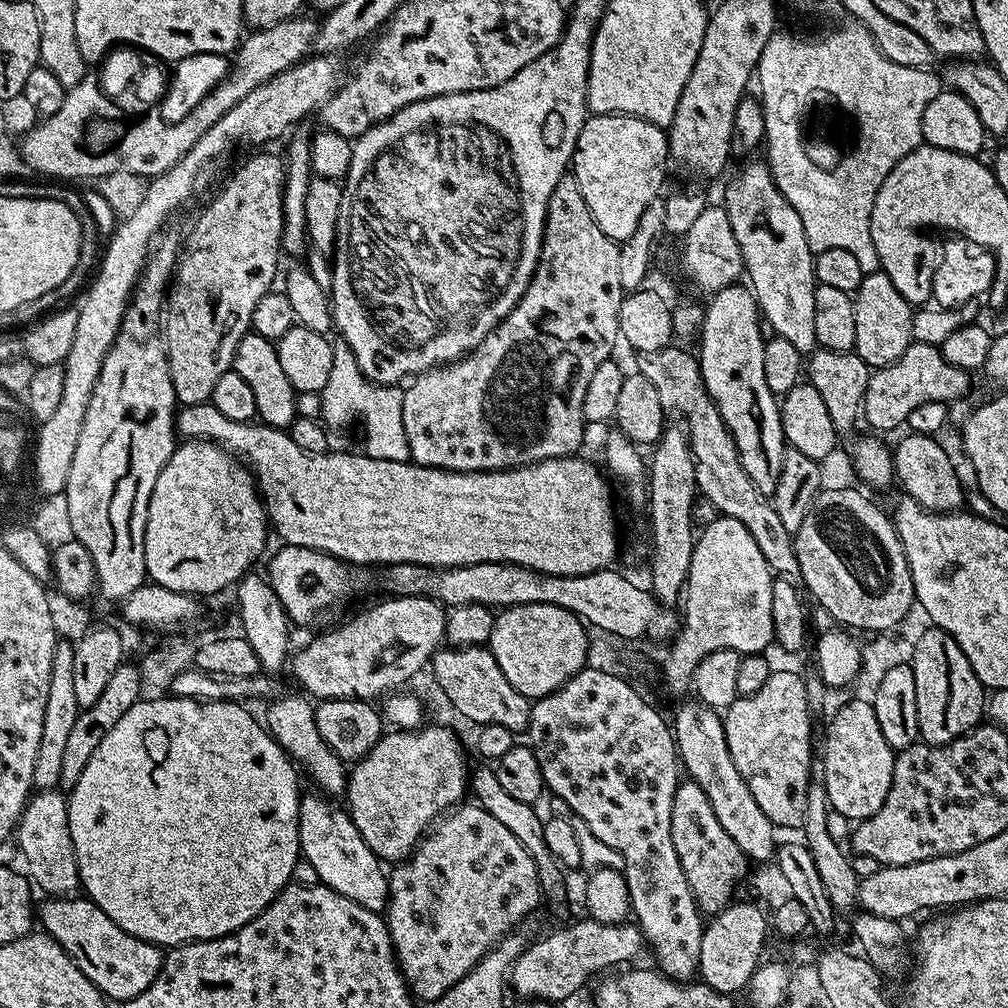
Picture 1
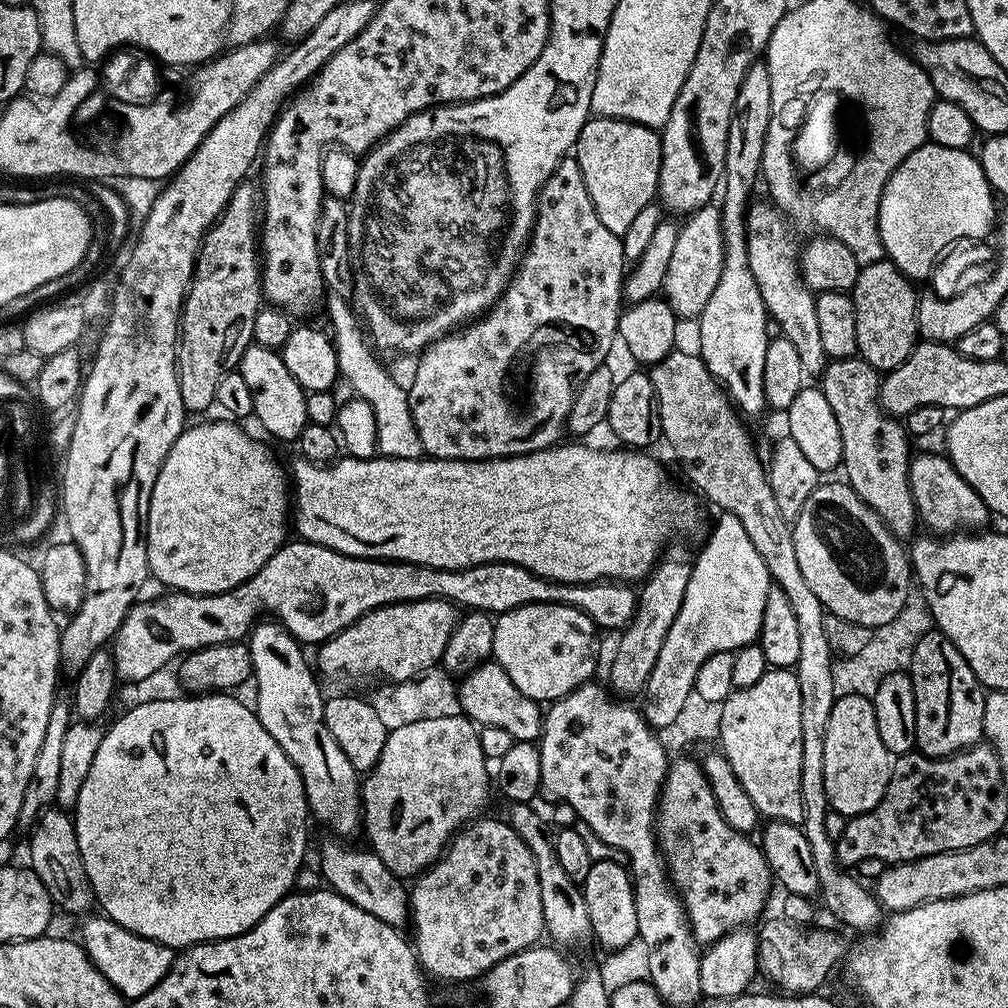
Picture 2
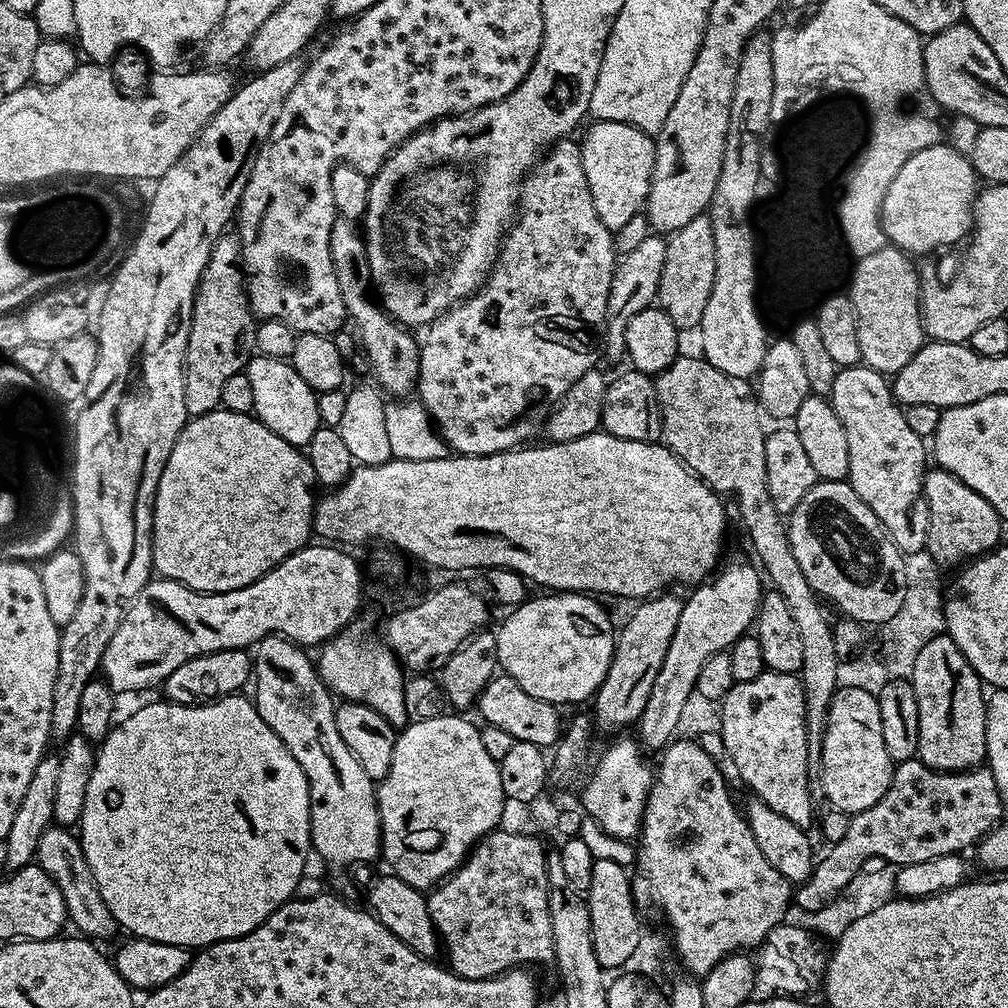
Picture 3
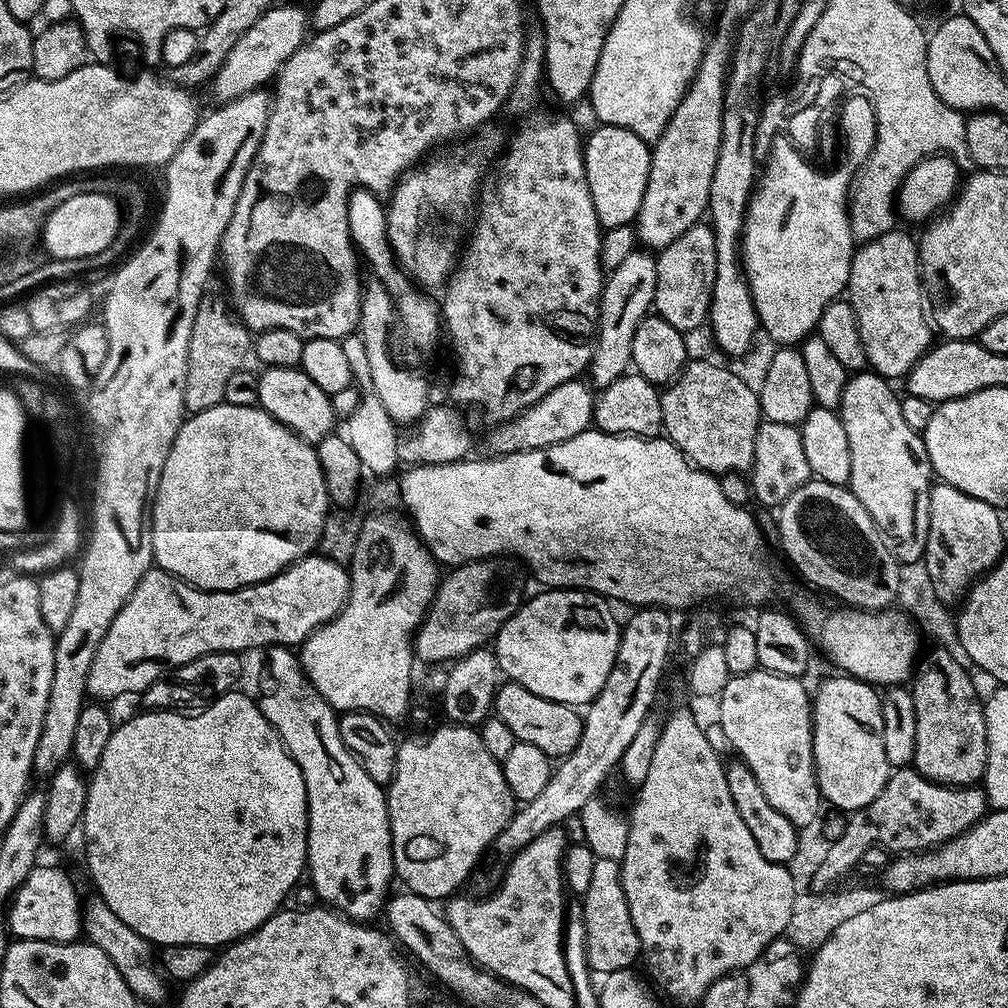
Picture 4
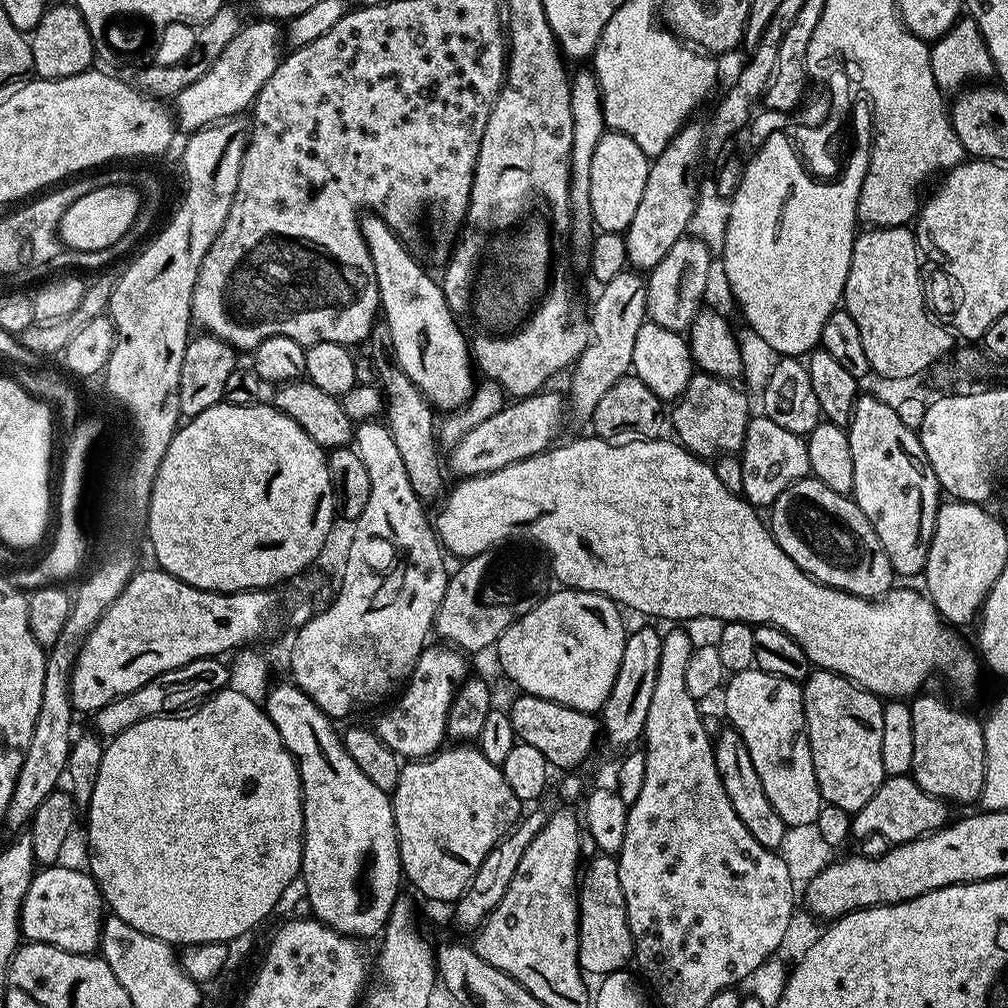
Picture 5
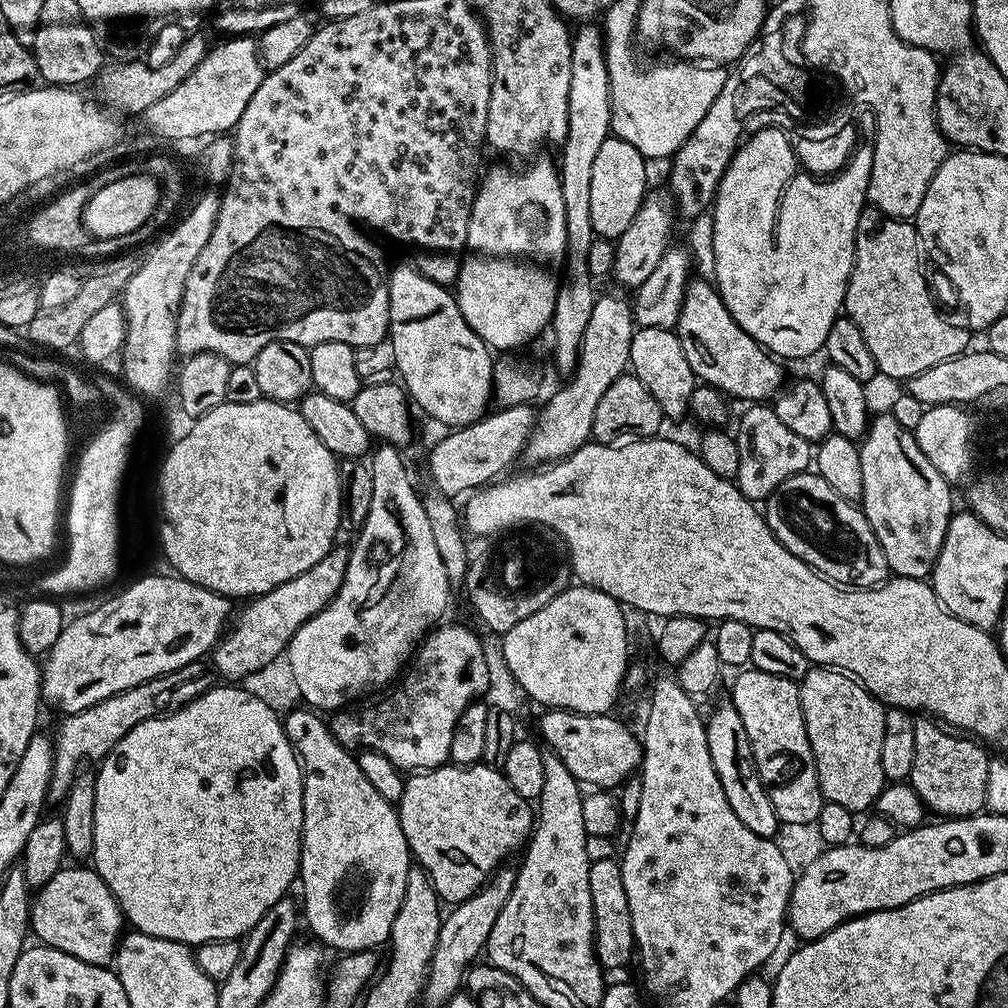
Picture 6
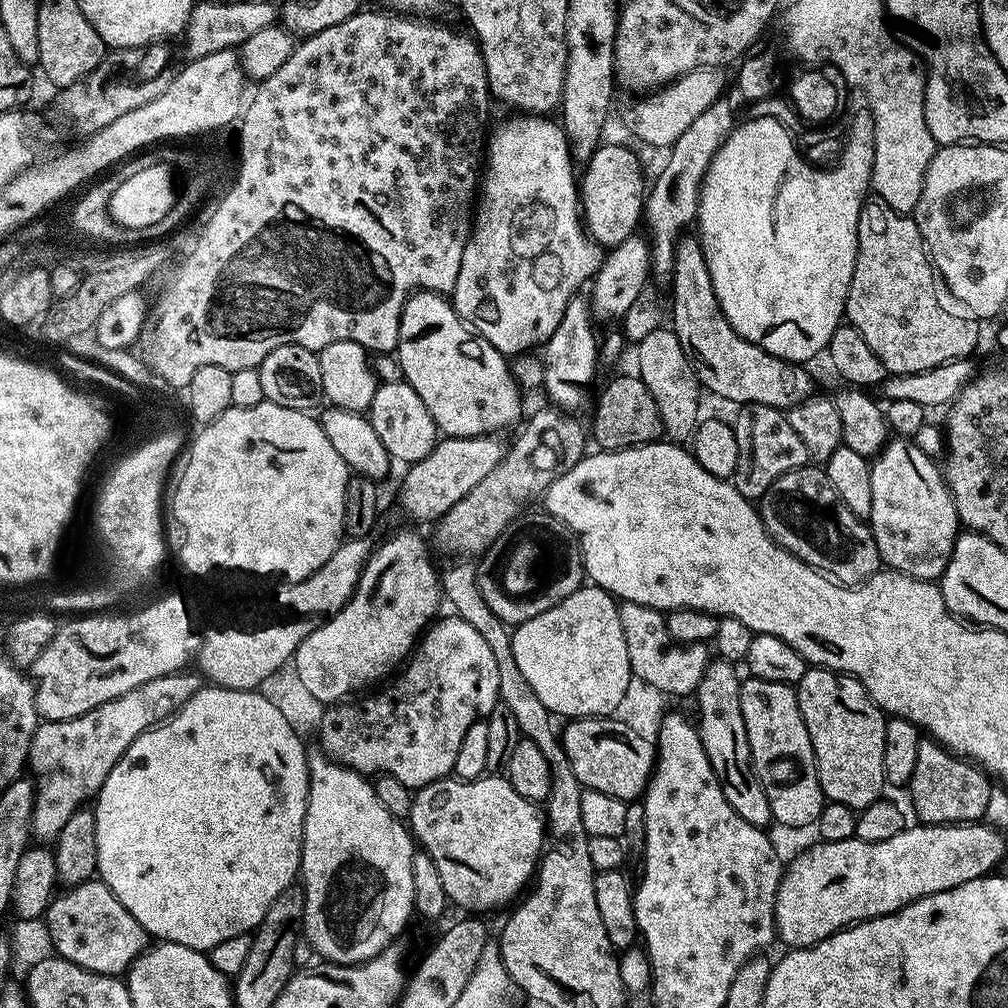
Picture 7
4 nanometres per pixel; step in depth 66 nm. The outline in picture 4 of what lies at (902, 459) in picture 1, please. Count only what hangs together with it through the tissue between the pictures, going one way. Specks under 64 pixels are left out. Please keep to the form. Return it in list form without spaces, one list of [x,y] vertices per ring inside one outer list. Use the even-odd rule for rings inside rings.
[[[933,483],[930,534],[926,538],[923,562],[944,605],[952,606],[956,599],[959,601],[973,581],[983,577],[1005,555],[1004,528],[1000,525],[1000,516],[1001,513],[991,504],[970,498],[970,494],[962,494],[962,490],[954,490],[954,486],[949,484]]]

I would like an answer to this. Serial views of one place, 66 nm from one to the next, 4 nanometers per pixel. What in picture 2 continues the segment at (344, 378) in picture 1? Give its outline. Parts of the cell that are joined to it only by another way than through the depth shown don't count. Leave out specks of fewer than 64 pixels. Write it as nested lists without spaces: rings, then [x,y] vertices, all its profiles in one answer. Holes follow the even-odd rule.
[[[327,288],[325,291],[325,310],[330,318],[330,334],[335,346],[339,370],[348,380],[357,397],[362,397],[372,405],[376,414],[377,442],[379,453],[387,459],[416,460],[423,455],[421,439],[414,426],[413,414],[409,408],[407,387],[396,382],[374,358],[355,312],[350,296],[340,290]]]

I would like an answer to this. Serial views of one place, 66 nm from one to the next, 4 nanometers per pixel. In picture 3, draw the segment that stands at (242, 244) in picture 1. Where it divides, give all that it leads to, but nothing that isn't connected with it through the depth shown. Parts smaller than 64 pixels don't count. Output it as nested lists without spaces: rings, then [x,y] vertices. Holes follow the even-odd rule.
[[[225,234],[216,239],[202,270],[192,307],[188,345],[184,355],[184,397],[189,417],[215,412],[221,407],[222,389],[234,374],[245,371],[256,347],[257,317],[248,306],[244,269],[240,263],[240,241]]]

